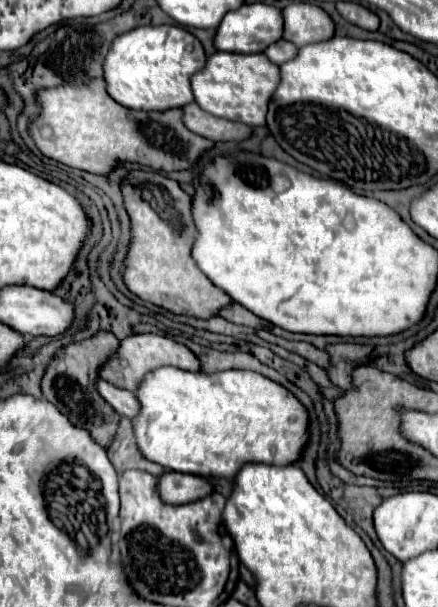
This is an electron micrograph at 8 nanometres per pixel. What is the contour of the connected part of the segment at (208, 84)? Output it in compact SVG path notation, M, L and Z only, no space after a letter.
M214 52L208 56L206 66L192 74L192 92L196 104L212 116L242 122L248 126L264 126L266 110L274 88L278 86L280 72L264 54L234 54Z

